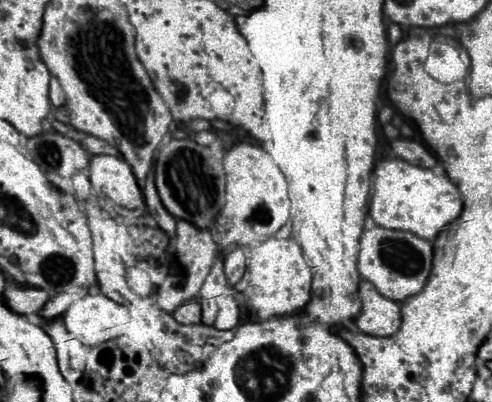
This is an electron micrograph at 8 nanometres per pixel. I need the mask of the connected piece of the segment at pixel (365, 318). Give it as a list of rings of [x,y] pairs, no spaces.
[[[366,280],[360,282],[360,300],[362,312],[356,318],[360,332],[370,336],[392,336],[400,328],[400,304],[380,296]]]

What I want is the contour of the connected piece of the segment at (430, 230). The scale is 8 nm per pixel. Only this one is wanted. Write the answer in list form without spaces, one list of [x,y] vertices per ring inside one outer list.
[[[388,158],[374,168],[374,194],[370,198],[370,216],[382,228],[406,230],[424,240],[434,240],[438,232],[456,220],[462,212],[462,200],[458,188],[450,182],[443,166],[435,169],[412,166],[400,158]]]

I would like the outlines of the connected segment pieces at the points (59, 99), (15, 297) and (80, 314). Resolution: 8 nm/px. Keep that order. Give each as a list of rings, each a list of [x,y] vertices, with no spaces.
[[[56,78],[50,80],[50,100],[52,100],[52,106],[62,106],[62,102],[64,102],[64,92]]]
[[[8,286],[4,296],[8,296],[8,304],[16,308],[16,312],[24,312],[24,316],[36,316],[44,310],[50,294],[42,288],[18,288]]]
[[[88,294],[66,310],[64,322],[68,332],[76,334],[84,344],[98,346],[122,334],[128,308],[104,294]]]

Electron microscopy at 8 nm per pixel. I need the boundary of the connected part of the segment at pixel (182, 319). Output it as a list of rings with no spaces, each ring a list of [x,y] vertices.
[[[188,300],[188,302],[180,304],[172,316],[180,324],[198,324],[202,318],[202,310],[200,310],[200,304],[196,300]]]

